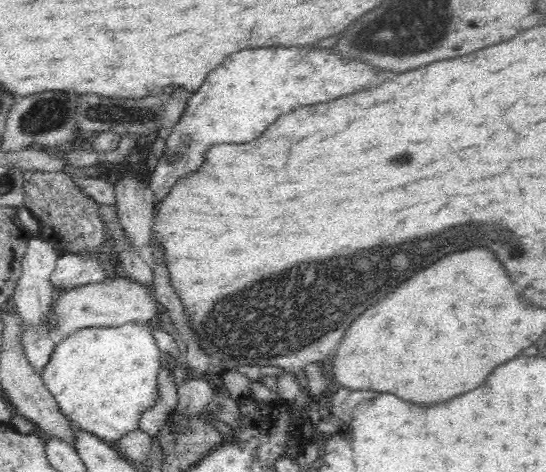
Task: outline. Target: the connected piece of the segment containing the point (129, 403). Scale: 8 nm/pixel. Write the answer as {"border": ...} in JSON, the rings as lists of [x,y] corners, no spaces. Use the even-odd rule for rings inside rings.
{"border":[[[131,322],[119,326],[87,327],[78,329],[55,347],[41,376],[72,425],[106,442],[119,441],[127,433],[138,429],[137,422],[143,411],[151,409],[159,401],[157,375],[162,365],[161,353],[151,332],[153,326],[153,322]]]}

